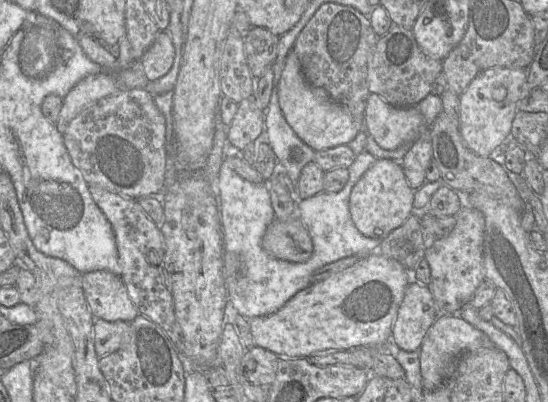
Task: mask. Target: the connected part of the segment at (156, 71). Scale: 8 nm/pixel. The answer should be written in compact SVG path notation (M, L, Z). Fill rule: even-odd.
M160 31L138 62L138 66L145 74L148 81L155 81L165 76L173 66L175 49L172 39L165 31Z

